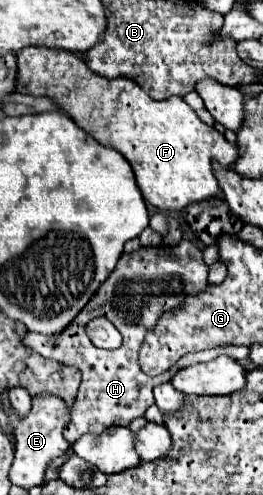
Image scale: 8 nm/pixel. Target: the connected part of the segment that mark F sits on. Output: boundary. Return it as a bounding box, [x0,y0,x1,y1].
[16,47,238,211]

